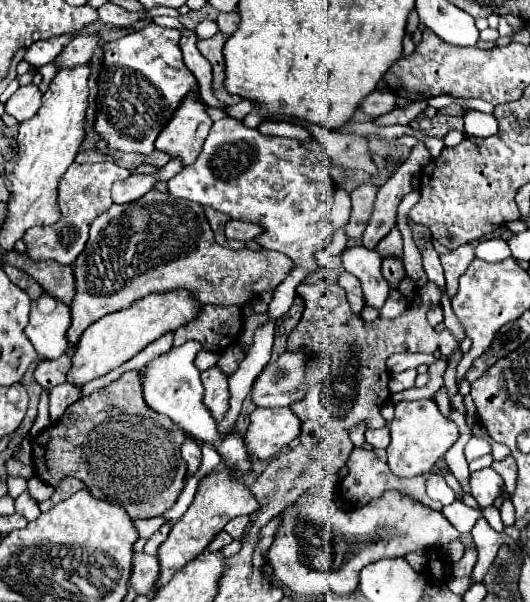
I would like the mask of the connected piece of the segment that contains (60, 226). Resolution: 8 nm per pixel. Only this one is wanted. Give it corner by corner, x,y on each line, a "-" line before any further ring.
73,163
59,181
59,197
57,205
61,211
61,219
49,227
31,227
25,231
23,241
27,245
27,255
31,259
53,259
63,265
75,263
77,255
85,249
89,239
89,225
95,217
109,209
111,201
111,185
129,177
129,171
115,163

